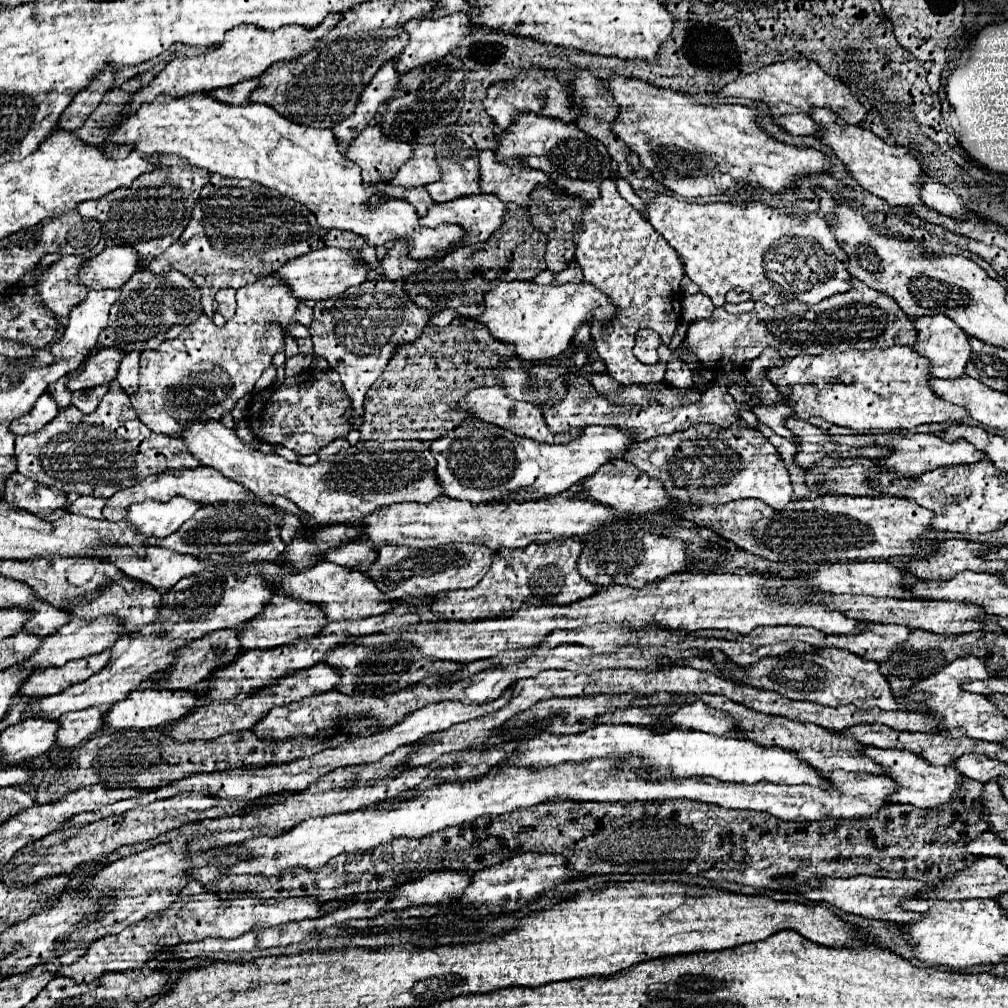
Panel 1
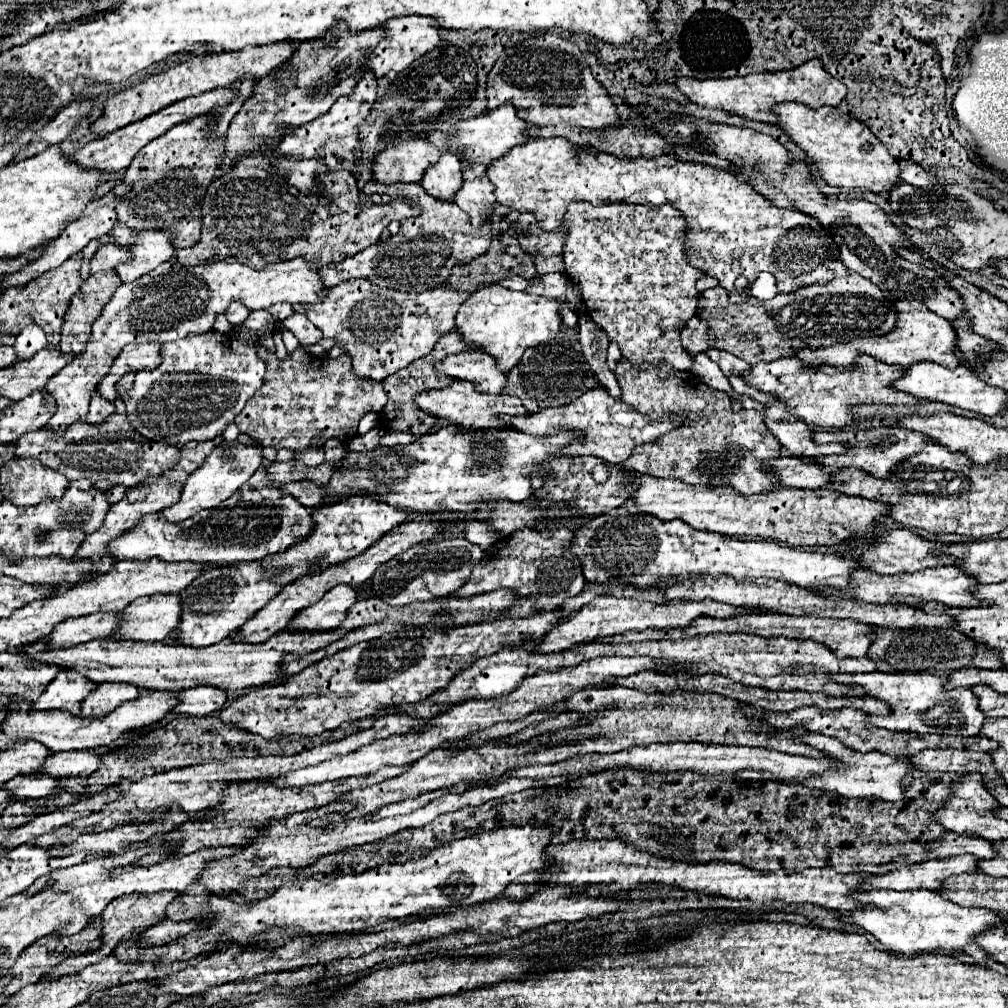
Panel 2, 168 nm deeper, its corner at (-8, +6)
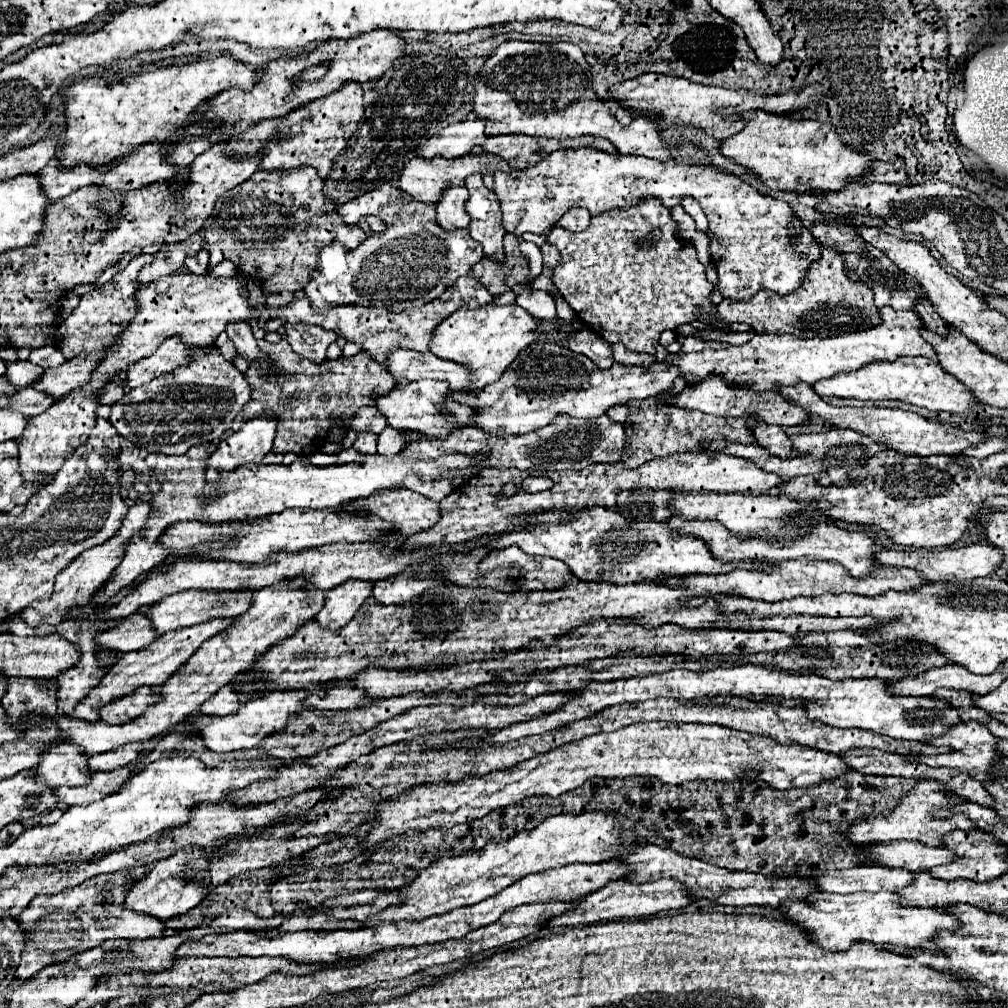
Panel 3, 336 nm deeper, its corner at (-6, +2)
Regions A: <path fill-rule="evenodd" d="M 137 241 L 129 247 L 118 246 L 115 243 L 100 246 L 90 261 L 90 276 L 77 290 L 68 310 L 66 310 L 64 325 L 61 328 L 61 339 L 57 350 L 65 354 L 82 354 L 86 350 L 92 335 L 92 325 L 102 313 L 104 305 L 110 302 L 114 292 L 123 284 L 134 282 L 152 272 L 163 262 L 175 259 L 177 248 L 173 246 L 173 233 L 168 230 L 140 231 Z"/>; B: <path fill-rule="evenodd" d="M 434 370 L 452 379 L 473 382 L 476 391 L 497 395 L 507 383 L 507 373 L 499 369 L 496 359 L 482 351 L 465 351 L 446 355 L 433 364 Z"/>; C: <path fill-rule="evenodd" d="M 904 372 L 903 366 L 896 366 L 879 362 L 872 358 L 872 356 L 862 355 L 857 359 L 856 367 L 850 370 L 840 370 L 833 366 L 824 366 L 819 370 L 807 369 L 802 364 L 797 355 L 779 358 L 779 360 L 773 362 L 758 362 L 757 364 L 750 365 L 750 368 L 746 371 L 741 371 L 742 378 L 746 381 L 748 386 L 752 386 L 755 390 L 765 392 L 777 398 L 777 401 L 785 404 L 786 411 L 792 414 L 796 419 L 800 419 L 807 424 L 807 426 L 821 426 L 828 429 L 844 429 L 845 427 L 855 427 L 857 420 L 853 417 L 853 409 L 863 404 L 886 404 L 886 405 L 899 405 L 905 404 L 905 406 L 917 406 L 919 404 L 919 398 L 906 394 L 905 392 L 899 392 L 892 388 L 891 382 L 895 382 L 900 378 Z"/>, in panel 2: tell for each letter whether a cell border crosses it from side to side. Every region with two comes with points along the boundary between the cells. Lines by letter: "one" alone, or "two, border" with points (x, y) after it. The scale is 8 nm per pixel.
A: two, border (129, 247), (130, 259), (120, 263), (115, 268), (122, 283)
B: one
C: one

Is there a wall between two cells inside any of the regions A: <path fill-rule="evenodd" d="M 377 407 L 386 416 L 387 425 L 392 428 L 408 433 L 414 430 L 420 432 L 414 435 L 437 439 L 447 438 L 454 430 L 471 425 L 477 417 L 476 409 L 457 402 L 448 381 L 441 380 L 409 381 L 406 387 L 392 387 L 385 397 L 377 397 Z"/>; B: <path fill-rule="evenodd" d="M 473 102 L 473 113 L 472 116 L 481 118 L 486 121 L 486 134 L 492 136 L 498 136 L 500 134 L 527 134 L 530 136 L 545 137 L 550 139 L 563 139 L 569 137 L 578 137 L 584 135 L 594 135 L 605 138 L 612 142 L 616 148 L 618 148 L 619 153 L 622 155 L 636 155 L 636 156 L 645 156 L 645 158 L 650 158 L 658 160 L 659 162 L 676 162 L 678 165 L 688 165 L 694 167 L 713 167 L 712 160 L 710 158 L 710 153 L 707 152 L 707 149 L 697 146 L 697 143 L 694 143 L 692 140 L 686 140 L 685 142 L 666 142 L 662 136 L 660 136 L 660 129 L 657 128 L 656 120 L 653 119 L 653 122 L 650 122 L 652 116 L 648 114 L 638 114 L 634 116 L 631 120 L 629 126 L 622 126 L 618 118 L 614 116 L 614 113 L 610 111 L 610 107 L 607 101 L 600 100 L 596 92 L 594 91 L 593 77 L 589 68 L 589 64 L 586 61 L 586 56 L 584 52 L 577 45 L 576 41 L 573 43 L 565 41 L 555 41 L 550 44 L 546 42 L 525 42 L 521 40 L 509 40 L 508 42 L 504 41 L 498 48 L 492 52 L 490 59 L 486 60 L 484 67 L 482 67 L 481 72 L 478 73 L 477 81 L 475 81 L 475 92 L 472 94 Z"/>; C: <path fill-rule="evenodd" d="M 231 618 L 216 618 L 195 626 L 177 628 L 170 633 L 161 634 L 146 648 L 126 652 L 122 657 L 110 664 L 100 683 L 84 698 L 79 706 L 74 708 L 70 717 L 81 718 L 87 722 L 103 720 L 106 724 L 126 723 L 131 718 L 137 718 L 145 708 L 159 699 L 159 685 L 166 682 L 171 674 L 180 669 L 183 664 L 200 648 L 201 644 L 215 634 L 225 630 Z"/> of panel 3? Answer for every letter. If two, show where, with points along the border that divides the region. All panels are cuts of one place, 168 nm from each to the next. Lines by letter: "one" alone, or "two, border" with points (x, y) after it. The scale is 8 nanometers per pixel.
A: one
B: one
C: two, border (157, 687), (154, 684), (139, 685), (129, 693), (112, 698), (98, 709), (99, 718)

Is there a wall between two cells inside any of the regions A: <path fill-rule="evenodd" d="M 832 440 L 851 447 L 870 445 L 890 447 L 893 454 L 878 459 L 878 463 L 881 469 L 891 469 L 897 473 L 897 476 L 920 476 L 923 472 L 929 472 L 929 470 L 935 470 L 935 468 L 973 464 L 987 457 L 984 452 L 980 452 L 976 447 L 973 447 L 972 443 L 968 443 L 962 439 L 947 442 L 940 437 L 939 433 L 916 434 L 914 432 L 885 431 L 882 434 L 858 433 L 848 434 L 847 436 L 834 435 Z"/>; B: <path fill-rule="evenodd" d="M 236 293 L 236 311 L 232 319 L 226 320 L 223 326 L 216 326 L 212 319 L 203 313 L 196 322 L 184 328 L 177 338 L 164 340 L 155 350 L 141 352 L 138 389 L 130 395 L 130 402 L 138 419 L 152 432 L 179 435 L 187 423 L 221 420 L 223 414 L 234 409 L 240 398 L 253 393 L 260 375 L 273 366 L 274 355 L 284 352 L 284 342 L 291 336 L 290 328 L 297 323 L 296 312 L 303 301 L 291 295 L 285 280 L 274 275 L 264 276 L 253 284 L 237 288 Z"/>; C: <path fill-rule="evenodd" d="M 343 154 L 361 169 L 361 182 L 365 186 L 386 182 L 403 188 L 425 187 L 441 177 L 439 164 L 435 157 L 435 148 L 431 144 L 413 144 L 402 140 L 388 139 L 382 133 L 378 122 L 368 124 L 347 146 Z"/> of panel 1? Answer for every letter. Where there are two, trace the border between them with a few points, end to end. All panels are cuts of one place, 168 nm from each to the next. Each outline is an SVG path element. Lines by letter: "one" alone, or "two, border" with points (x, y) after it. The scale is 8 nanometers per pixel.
A: one
B: one
C: two, border (414, 144), (411, 149), (411, 156), (395, 172), (389, 182)

